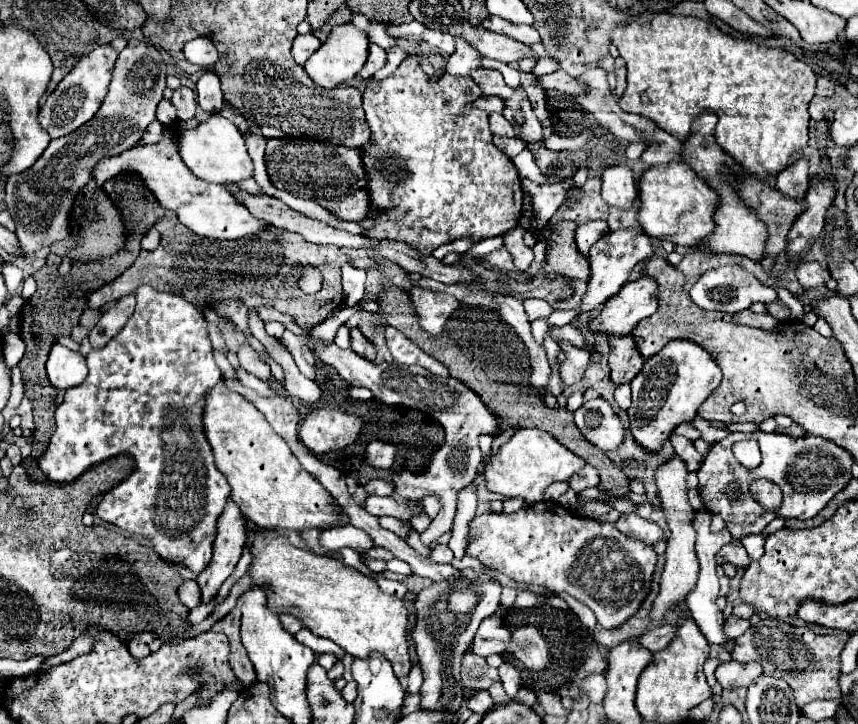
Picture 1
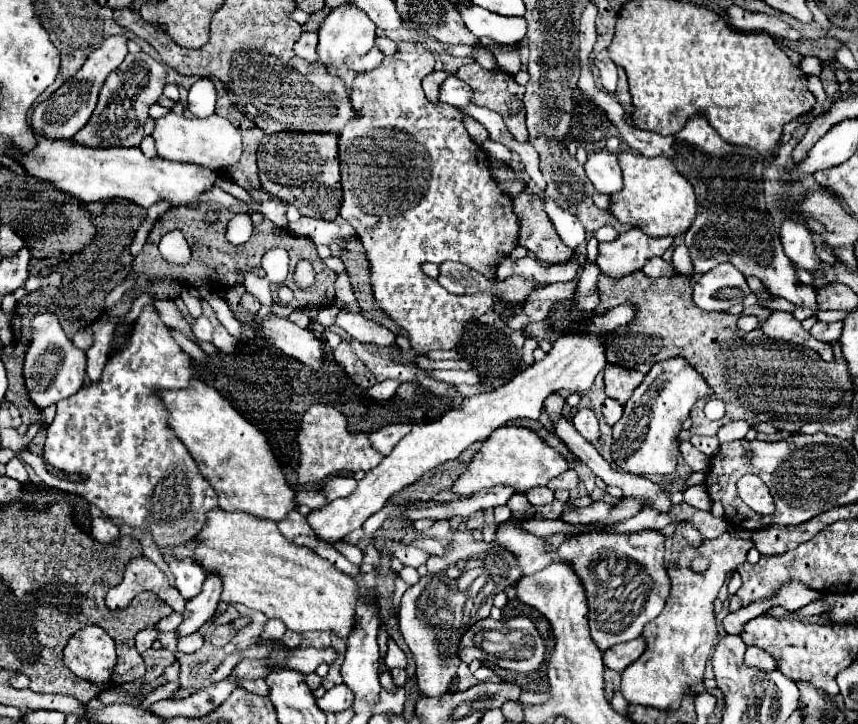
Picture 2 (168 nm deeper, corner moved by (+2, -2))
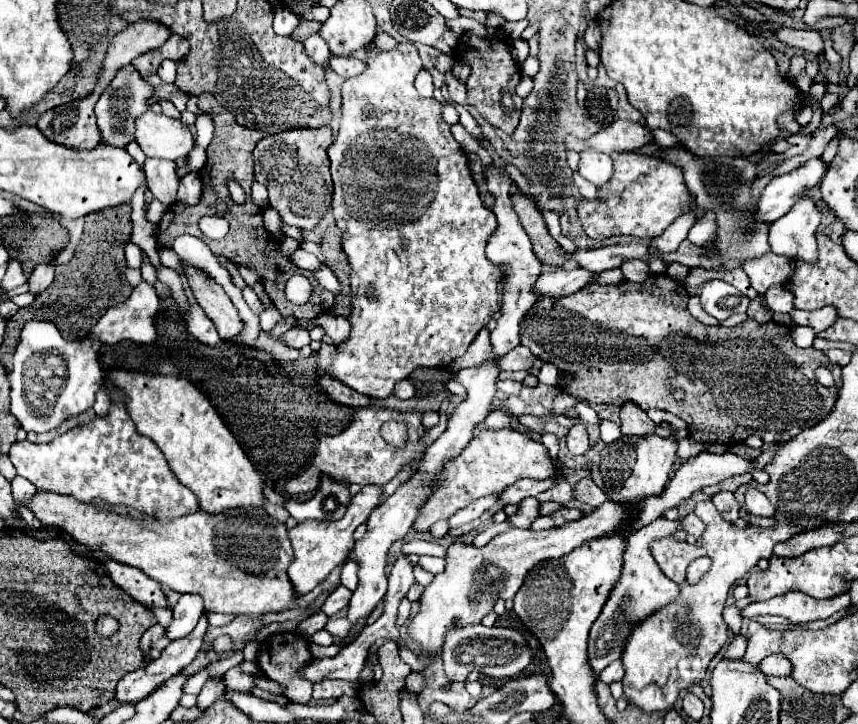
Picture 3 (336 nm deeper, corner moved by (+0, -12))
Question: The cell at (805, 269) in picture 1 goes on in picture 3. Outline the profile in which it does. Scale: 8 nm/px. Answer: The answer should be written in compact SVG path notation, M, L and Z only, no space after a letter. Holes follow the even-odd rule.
M810 197L800 199L784 217L770 225L770 249L788 259L802 259L812 265L818 259L816 227L822 211Z

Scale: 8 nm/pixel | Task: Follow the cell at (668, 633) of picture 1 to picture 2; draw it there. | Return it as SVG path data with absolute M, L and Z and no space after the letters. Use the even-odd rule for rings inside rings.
M638 637L622 645L614 645L604 653L604 665L616 673L622 673L630 663L634 663L642 655L644 647L646 647L644 637Z

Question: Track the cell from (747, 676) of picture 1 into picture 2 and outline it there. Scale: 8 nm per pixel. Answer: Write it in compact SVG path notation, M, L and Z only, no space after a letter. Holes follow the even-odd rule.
M748 647L744 659L746 659L746 665L756 667L760 671L774 671L778 667L774 663L774 657L768 651L762 651L760 647Z

